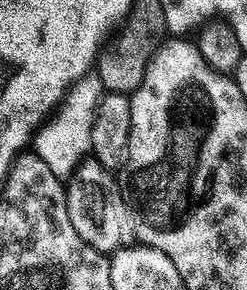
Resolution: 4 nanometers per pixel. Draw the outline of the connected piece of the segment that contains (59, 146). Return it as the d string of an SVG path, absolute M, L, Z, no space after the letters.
M95 72L75 82L64 96L56 112L42 125L34 138L34 151L61 179L67 179L92 152L92 128L94 115L100 106L100 98L105 92L103 83Z

